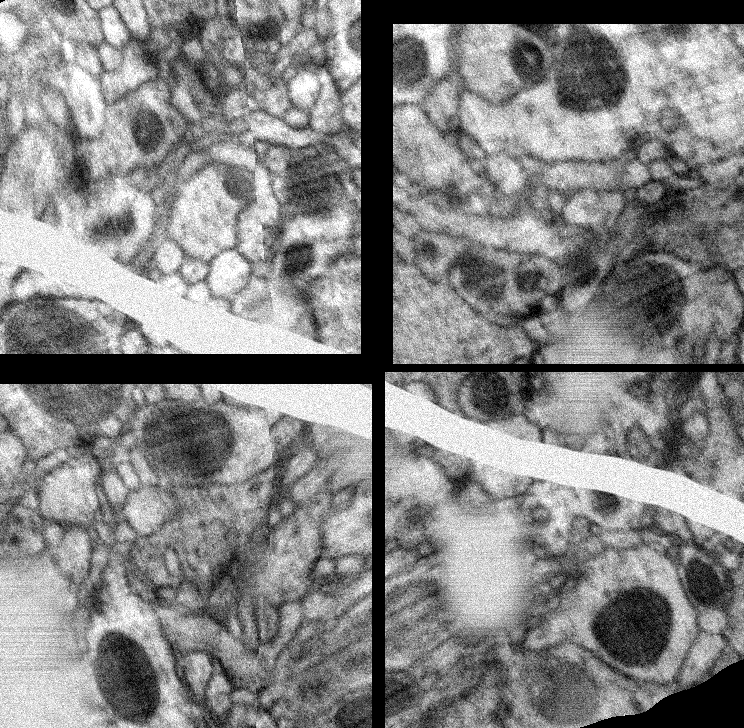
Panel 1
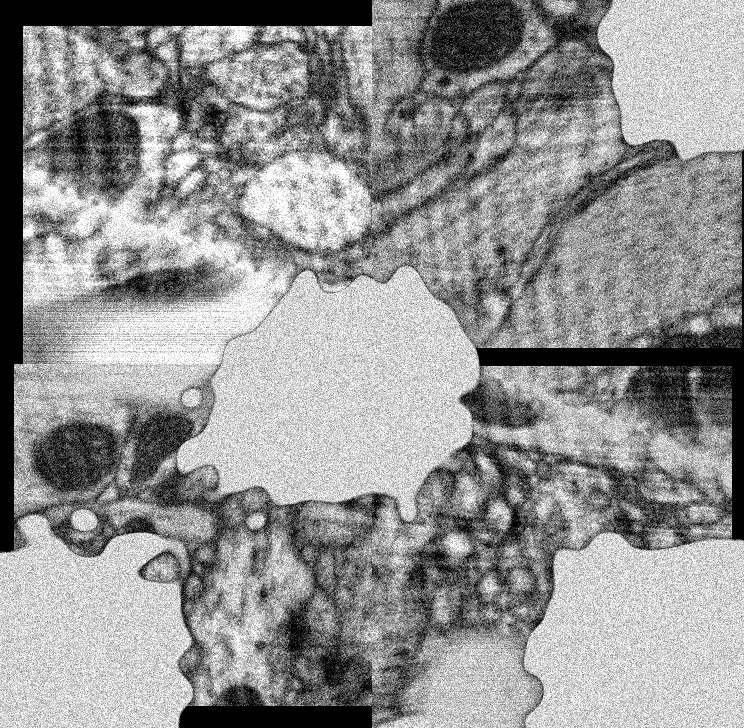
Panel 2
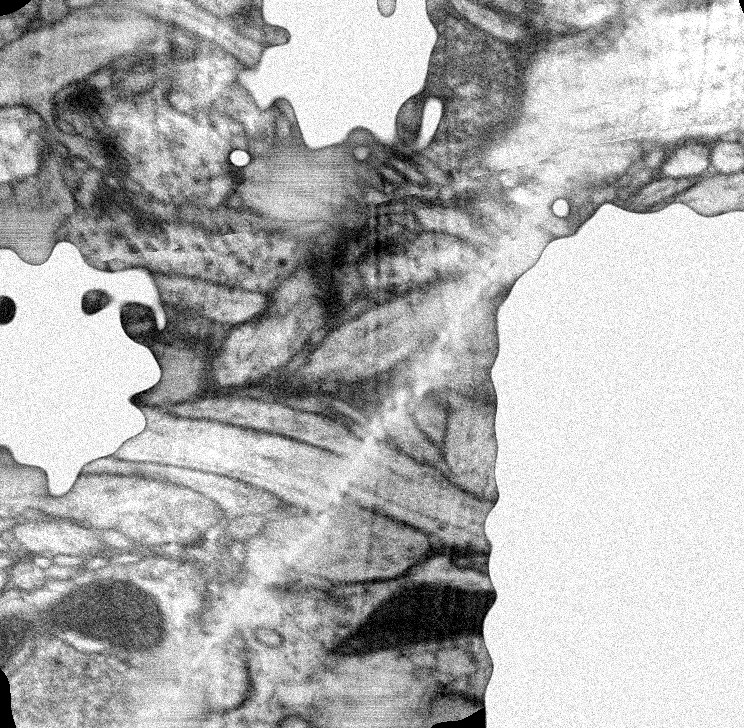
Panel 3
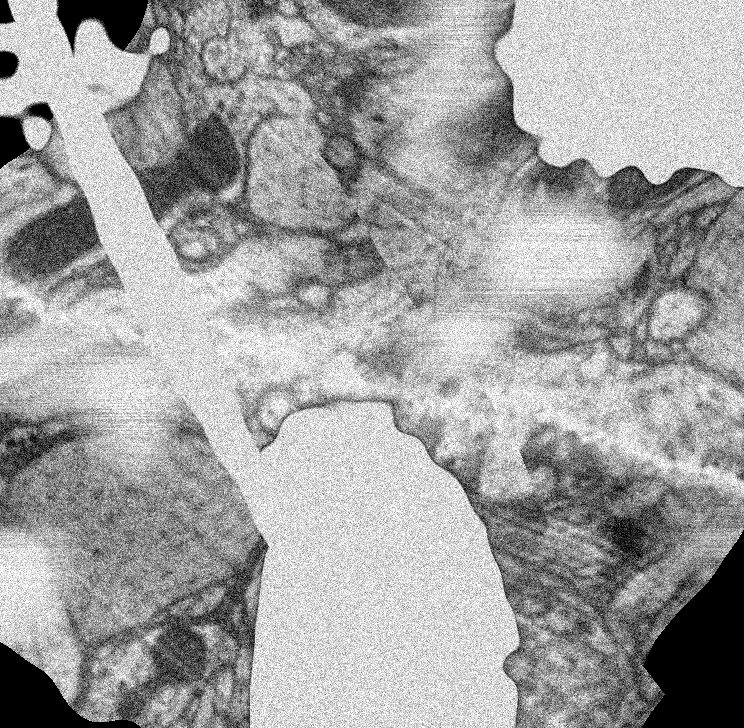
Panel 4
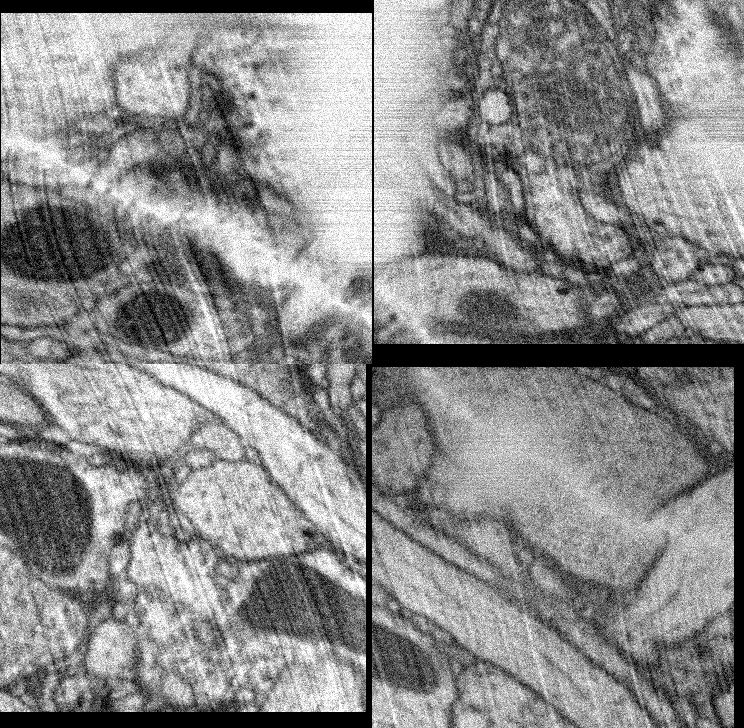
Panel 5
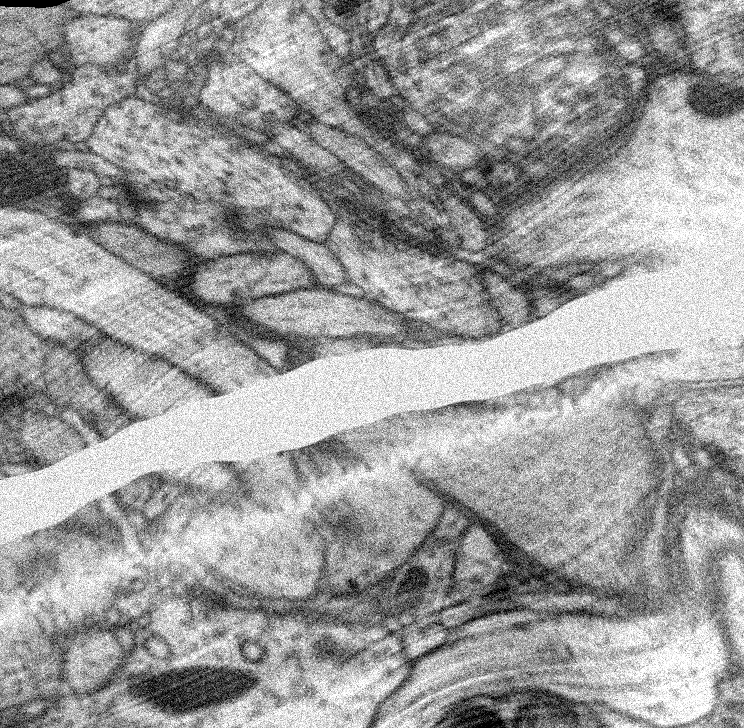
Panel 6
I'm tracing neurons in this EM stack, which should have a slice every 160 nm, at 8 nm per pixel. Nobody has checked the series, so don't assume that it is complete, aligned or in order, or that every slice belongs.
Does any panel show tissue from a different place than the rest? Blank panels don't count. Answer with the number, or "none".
1

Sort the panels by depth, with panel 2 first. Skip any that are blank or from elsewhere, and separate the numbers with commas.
2, 4, 5, 3, 6

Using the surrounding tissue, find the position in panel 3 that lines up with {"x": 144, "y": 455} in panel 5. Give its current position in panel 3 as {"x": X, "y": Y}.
{"x": 194, "y": 539}

